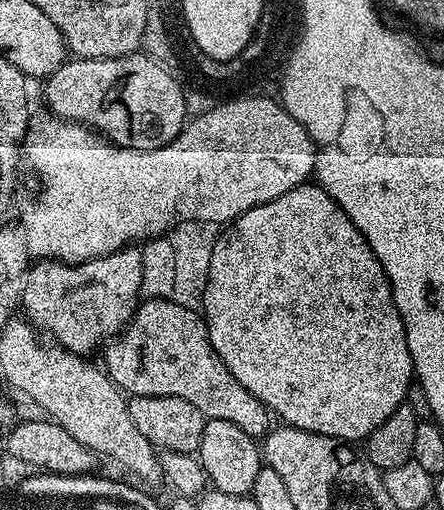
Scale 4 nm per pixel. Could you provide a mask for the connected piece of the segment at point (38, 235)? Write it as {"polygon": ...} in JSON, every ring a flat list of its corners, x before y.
{"polygon":[[261,95,234,97,229,101,212,104,212,106,212,109,205,110,200,117,193,118,194,116,192,116,168,145,162,145,156,149,128,149,126,145,113,145,106,137,87,128,86,125,80,125,77,121,65,121,62,117,54,115,36,116,30,122,25,140,21,145,25,165,28,165,39,176,40,185,39,198,36,199,35,206,28,211,23,223,21,222,21,230,27,239,30,256,35,259,65,261,69,265,78,265,81,261,104,257,110,253,116,253,118,249,146,242,153,237,167,235,182,221,205,220,230,223,245,211,249,211,253,207,261,207,261,203,269,203,273,199,277,199,281,195,285,195,285,191,293,191,293,187,304,184,314,174,317,146,305,131,305,127,301,127,301,123,297,123,297,119,293,119,293,115,280,111,270,101,264,101]]}

